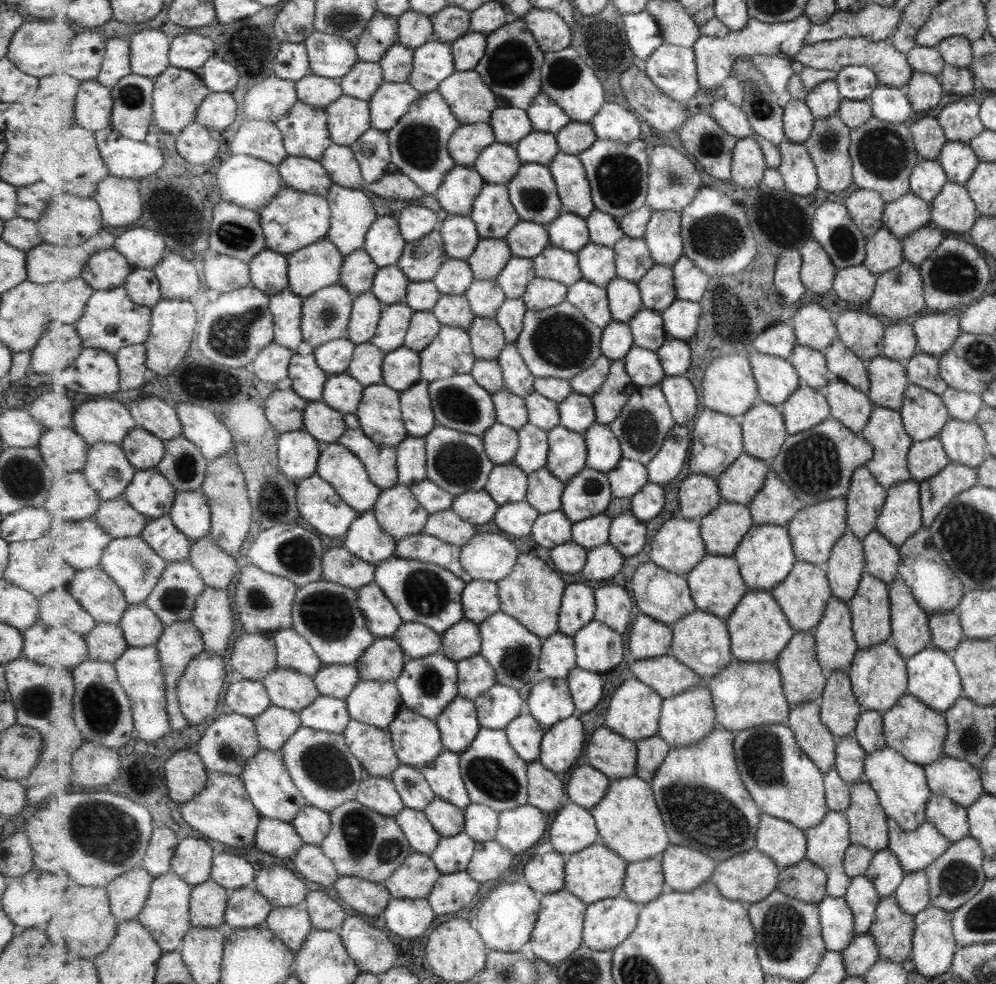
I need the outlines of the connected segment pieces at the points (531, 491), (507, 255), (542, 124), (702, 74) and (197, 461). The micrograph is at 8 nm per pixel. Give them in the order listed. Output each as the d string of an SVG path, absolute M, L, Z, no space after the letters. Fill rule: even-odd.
M543 468L529 474L526 501L535 506L540 514L562 510L562 497L566 483L557 478L549 469Z
M482 238L467 262L473 269L475 279L496 280L513 257L506 240Z
M542 91L528 108L529 118L535 131L557 134L572 119L546 92Z
M805 14L788 23L769 24L752 19L747 28L740 31L731 31L723 38L702 34L694 47L700 87L709 91L719 88L729 76L733 75L734 66L741 57L751 57L753 55L781 57L789 55L789 59L795 61L797 54L800 54L803 46L807 45L805 40L807 40L812 23L812 20Z
M184 436L166 441L164 461L156 467L177 491L200 490L208 473L209 461L195 442Z

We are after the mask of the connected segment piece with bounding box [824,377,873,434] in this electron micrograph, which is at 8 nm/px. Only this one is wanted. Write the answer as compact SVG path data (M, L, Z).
M836 377L824 389L824 393L832 408L832 417L845 424L849 431L859 434L867 425L873 409L868 396Z

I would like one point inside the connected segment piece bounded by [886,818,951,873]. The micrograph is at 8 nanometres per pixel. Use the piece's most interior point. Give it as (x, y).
(915, 851)

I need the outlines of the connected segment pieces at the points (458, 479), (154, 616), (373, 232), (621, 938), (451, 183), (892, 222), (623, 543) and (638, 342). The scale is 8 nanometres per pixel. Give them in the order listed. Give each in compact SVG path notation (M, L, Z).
M436 426L426 438L426 455L428 479L455 496L471 490L483 490L488 484L490 474L496 469L496 464L489 459L485 451L483 438L453 430L452 427Z
M146 603L129 605L119 625L124 630L124 637L128 642L128 646L135 647L156 645L166 627L166 624L160 619L159 614L152 607L147 606Z
M386 214L379 216L369 229L364 249L380 268L397 265L403 256L407 241L398 219Z
M624 895L588 906L584 920L584 945L609 951L619 947L639 924L642 906Z
M457 163L447 173L444 184L437 191L437 200L450 215L470 215L486 183L475 166L469 167Z
M912 192L896 198L884 206L883 227L903 240L908 234L930 223L930 210L927 203Z
M632 511L612 519L610 543L625 556L639 554L647 544L647 526Z
M643 308L629 323L632 326L635 346L657 351L669 338L661 311Z

